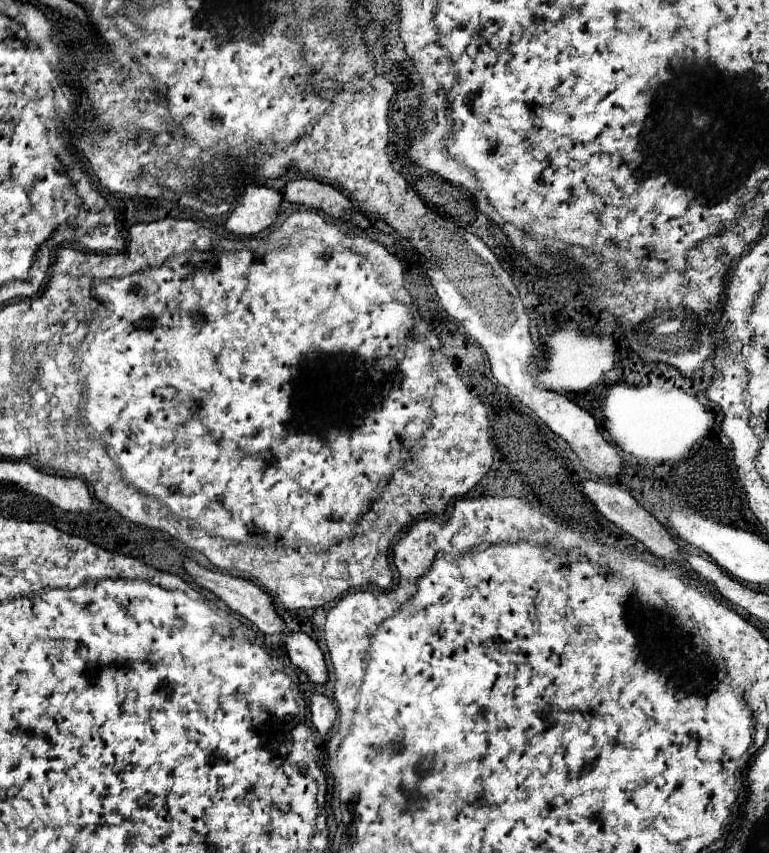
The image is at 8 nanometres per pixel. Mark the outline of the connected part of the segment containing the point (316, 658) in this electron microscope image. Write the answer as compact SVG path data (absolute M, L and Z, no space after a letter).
M291 634L287 638L287 652L291 662L303 670L313 684L325 684L329 670L325 664L325 656L319 650L317 642L305 634Z

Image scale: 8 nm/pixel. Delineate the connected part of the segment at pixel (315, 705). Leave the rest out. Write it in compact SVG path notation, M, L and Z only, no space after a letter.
M315 692L311 696L311 722L315 726L315 730L325 736L333 724L335 724L335 718L337 718L337 710L333 708L331 700L327 696L323 696L321 692Z

